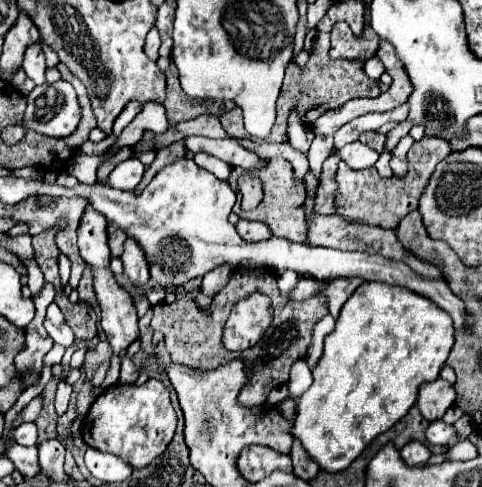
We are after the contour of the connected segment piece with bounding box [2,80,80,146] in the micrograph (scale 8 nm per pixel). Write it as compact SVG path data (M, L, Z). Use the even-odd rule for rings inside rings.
M58 80L54 84L44 82L44 84L36 86L32 92L26 94L26 110L24 110L22 122L12 124L12 126L8 124L2 130L2 140L8 146L18 144L28 130L34 130L38 134L52 136L52 138L64 138L64 136L68 136L76 130L78 120L80 120L80 106L78 106L78 98L76 98L72 84L66 82L66 80Z

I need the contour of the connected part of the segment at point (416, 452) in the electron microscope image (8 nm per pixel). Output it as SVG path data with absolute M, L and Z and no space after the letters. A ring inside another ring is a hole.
M410 440L404 448L402 448L402 460L408 462L408 466L414 466L414 464L424 464L430 460L432 452L426 444L418 442L418 440Z

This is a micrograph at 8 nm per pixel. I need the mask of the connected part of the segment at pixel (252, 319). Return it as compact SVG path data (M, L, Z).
M256 292L248 298L242 298L234 306L226 322L224 346L234 352L254 346L262 338L270 322L272 322L272 306L264 294Z

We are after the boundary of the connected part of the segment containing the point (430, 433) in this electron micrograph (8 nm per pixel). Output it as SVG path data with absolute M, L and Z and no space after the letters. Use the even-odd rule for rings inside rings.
M436 420L428 426L426 430L426 440L430 444L438 444L438 446L452 446L456 444L460 438L458 438L458 432L454 430L454 426L442 422L442 420Z

